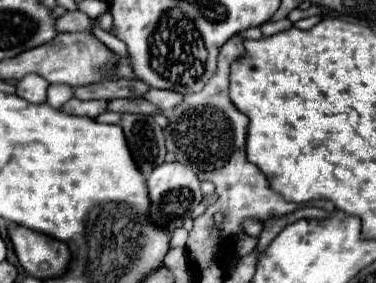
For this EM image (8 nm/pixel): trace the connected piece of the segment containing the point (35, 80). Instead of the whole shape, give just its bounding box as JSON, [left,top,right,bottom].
[16,75,50,103]

